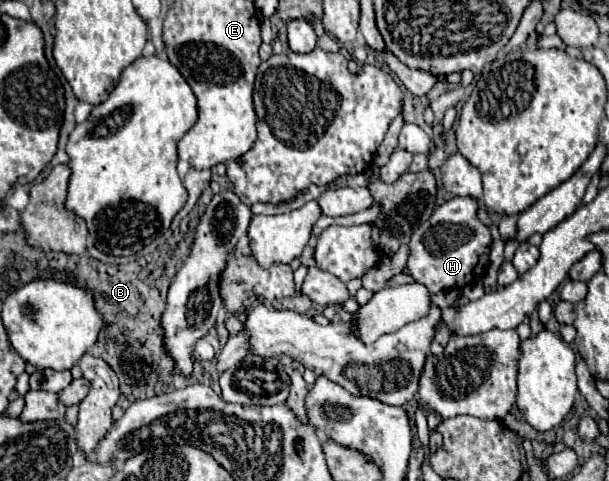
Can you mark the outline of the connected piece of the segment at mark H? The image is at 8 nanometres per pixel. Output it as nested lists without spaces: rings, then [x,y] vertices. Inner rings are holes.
[[[453,197],[435,209],[433,217],[413,233],[409,247],[411,255],[405,271],[415,277],[417,283],[425,285],[429,293],[439,293],[443,289],[461,289],[485,275],[489,251],[491,251],[491,231],[479,219],[479,201],[473,197]]]

